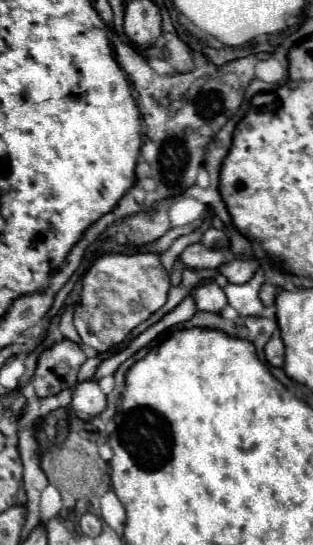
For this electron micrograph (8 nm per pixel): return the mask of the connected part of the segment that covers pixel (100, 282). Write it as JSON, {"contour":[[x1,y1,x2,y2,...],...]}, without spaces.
{"contour":[[106,253,98,257,82,281,80,303,76,305,74,311,74,327,82,339,82,345,100,353,122,343,132,329,144,323,152,313,156,313,166,303,168,289,170,289,170,275,160,265,160,255,156,253,132,253,132,255]]}

